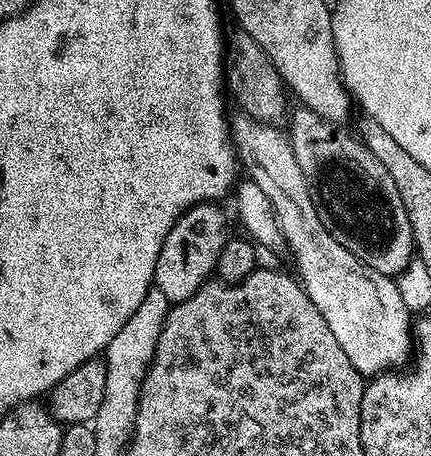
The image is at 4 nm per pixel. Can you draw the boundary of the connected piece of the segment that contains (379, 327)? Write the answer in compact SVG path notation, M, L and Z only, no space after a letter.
M244 111L238 112L238 117L231 121L231 136L233 148L237 151L237 159L244 176L271 199L271 207L275 211L275 219L285 236L288 252L293 252L293 259L297 263L296 276L305 294L319 307L319 315L327 319L327 327L331 327L331 335L339 342L339 347L351 359L355 371L359 371L362 377L372 379L379 373L388 373L398 367L410 364L411 354L415 349L415 338L411 328L411 311L405 306L403 295L399 295L399 287L396 280L355 259L335 235L323 227L323 219L319 219L319 211L315 211L315 203L311 203L311 191L307 191L307 179L303 179L303 171L295 160L295 151L291 147L288 136L280 133L277 125L269 125L265 121L256 121Z

